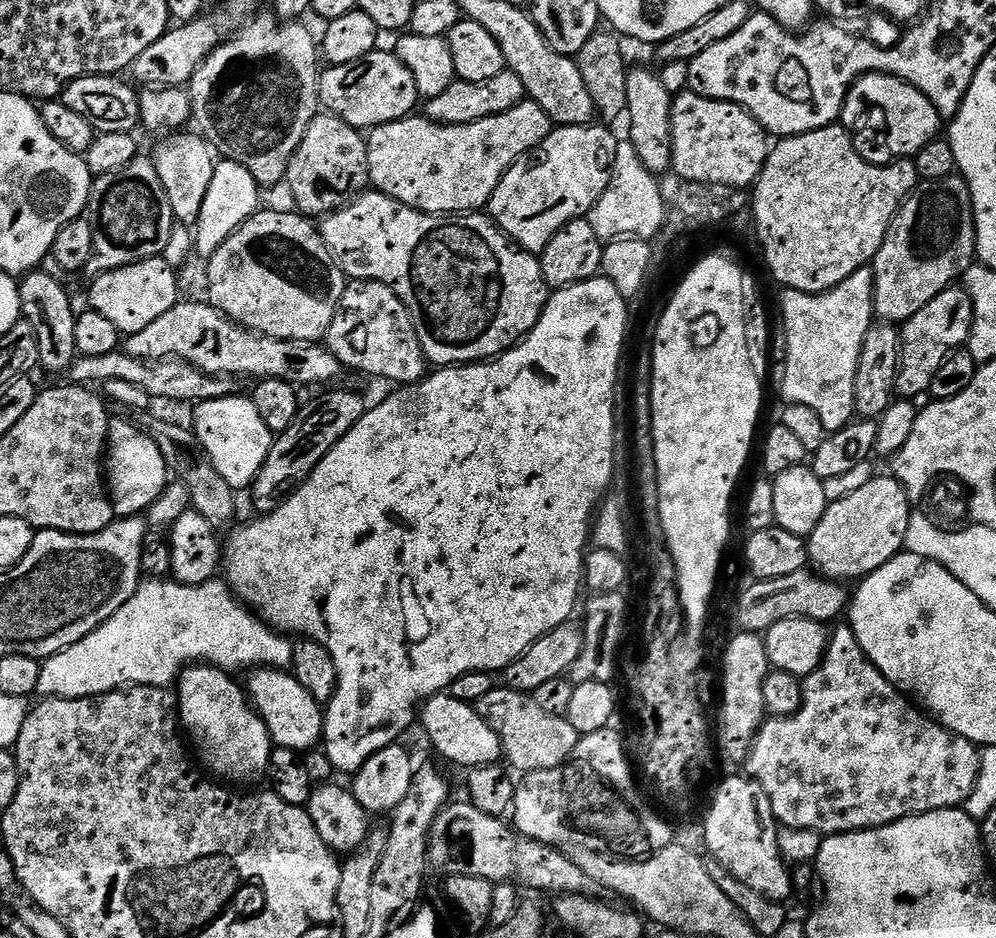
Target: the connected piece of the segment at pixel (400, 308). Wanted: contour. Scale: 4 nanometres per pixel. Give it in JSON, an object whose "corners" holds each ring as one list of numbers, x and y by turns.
{"corners":[[352,280,345,287,340,299,340,308,336,311,336,317,326,337,326,347,339,358,345,369,357,368,368,376,381,376,384,380,393,380,393,385,396,386,418,383,424,379,430,368,411,314,406,310,404,303,396,297,394,290,390,290,390,286,377,280]]}

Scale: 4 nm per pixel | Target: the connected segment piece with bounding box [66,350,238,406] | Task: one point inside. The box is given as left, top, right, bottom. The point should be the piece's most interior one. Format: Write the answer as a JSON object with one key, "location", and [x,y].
{"location":[173,379]}

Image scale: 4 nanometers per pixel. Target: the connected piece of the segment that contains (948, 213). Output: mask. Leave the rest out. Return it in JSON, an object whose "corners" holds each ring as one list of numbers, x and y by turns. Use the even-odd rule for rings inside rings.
{"corners":[[953,174,941,180,921,183,900,205,878,254,872,259,870,267,875,315,885,324,904,325,907,320,914,318,914,314,918,314,918,310,922,310,922,306,934,302,942,290,953,287,976,259,976,223,970,190,963,176]]}

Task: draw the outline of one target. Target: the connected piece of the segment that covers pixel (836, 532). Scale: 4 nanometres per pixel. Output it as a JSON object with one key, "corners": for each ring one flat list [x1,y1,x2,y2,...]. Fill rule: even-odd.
{"corners":[[876,474,866,486,861,486,854,493,829,503,826,514,822,514,822,522,814,526,811,536,806,540,811,567,827,580,863,580,871,572,886,566,886,562,905,551,906,526,910,526,913,511,913,501,909,500,906,490,897,482,896,477,891,474]]}

